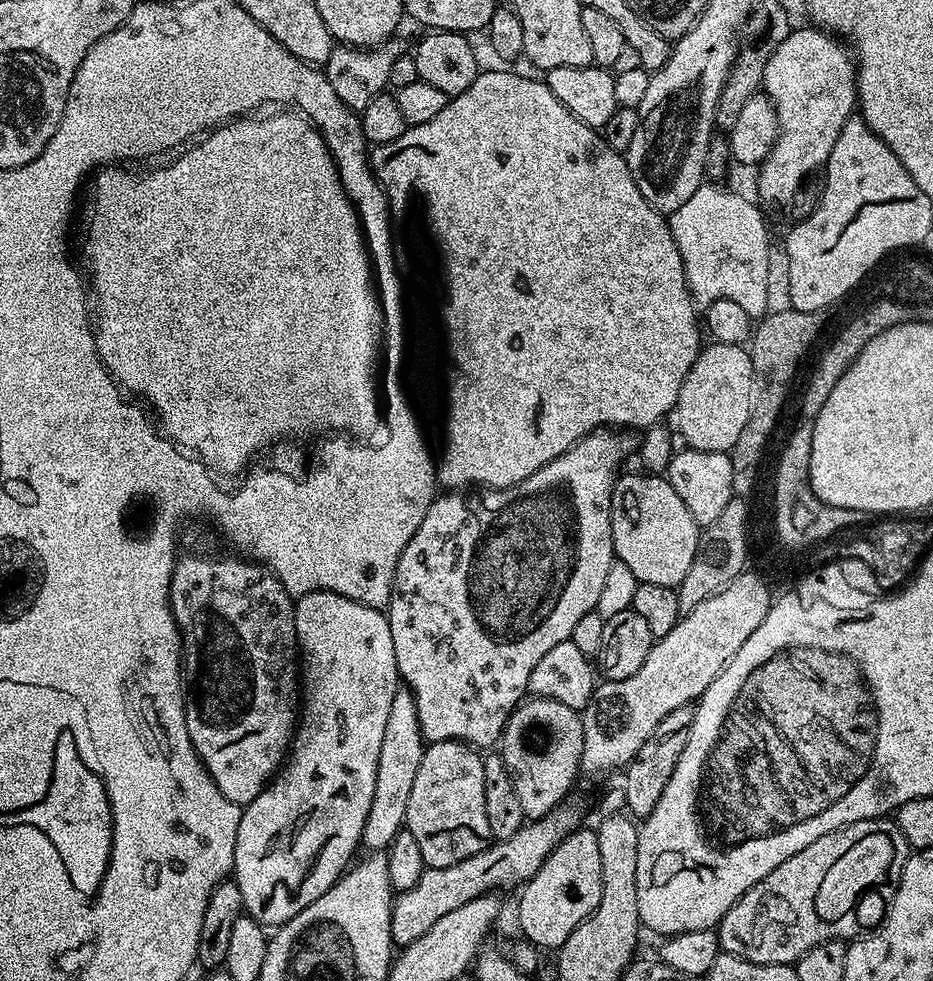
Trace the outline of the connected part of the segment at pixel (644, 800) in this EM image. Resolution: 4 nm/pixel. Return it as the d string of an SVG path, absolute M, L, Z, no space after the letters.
M691 707L679 708L666 714L666 718L658 722L656 733L644 743L642 750L638 750L636 757L626 765L622 787L625 790L627 811L633 817L646 817L650 814L650 810L654 810L654 806L658 806L658 798L662 798L662 790L666 790L666 782L670 782L670 774L674 774L674 766L678 766L678 758L682 758L682 750L686 746L693 715Z

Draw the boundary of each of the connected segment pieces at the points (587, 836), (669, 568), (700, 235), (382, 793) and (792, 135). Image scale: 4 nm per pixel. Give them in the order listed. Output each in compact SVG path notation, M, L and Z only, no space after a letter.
M581 826L569 834L549 854L538 874L531 876L523 885L520 894L516 916L524 931L523 939L540 950L558 950L598 906L598 898L602 898L602 857L598 855L595 831L591 827Z
M635 470L627 476L621 475L614 486L612 495L612 545L616 551L615 559L630 568L634 578L641 584L657 584L667 588L676 588L686 578L690 562L694 562L696 547L700 541L701 525L690 518L690 510L678 498L674 486L660 474L645 474Z
M705 182L698 190L694 190L694 194L690 194L690 198L667 217L670 234L674 238L674 246L678 246L688 293L697 305L707 306L719 300L729 300L742 306L746 314L755 317L766 302L764 293L770 255L768 224L764 221L765 213L761 205L755 199L747 200L740 192L727 192L720 187L724 186L716 182Z
M398 690L386 717L386 734L382 734L382 750L378 756L378 778L374 780L374 802L370 802L370 814L366 814L363 847L368 850L384 850L405 827L406 806L410 802L410 790L418 775L418 765L426 747L420 733L416 700L407 690Z
M815 26L793 27L786 40L779 43L778 48L770 54L761 85L763 95L768 97L776 111L778 134L772 153L759 165L760 177L756 180L755 195L769 213L777 212L778 215L785 216L788 222L803 220L806 212L803 202L800 201L800 183L815 168L816 171L823 169L828 163L830 150L834 150L834 142L838 142L838 134L842 134L842 126L846 126L849 116L853 115L858 104L854 56L835 35Z

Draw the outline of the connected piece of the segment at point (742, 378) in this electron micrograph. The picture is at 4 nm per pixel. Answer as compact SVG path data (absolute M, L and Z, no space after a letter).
M705 343L694 366L690 366L676 399L675 431L678 436L680 431L683 443L694 450L731 453L752 413L753 383L752 354L747 347Z

